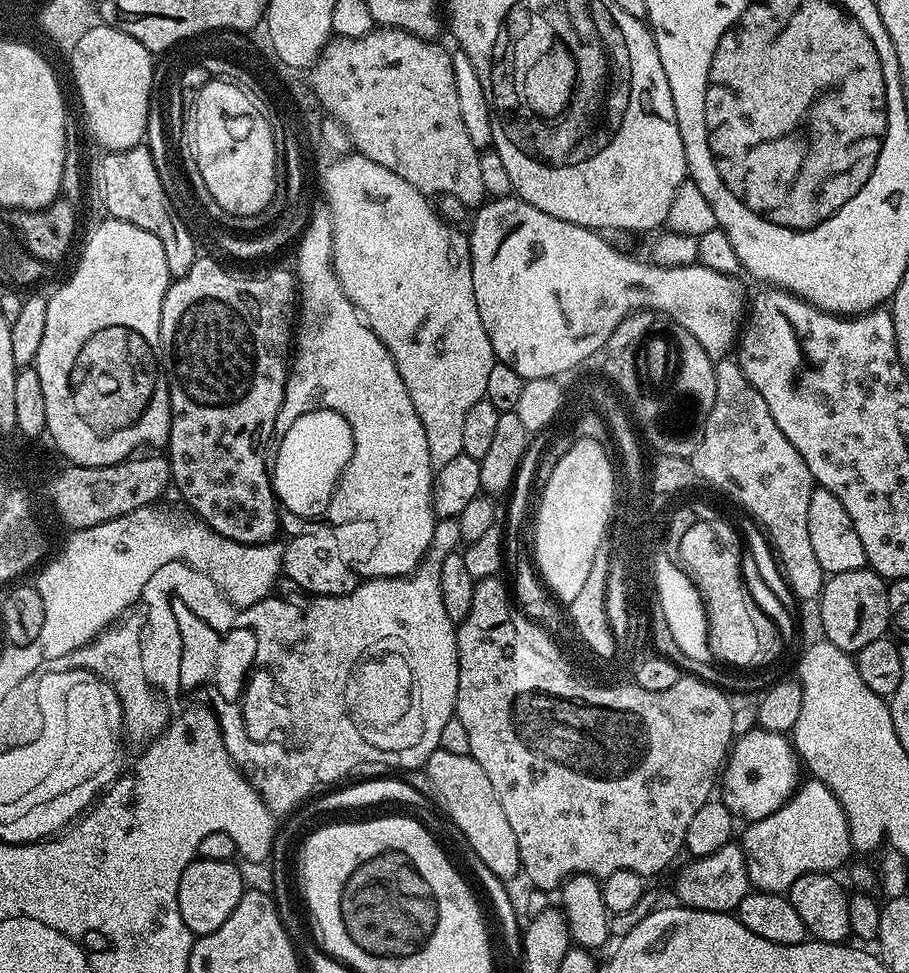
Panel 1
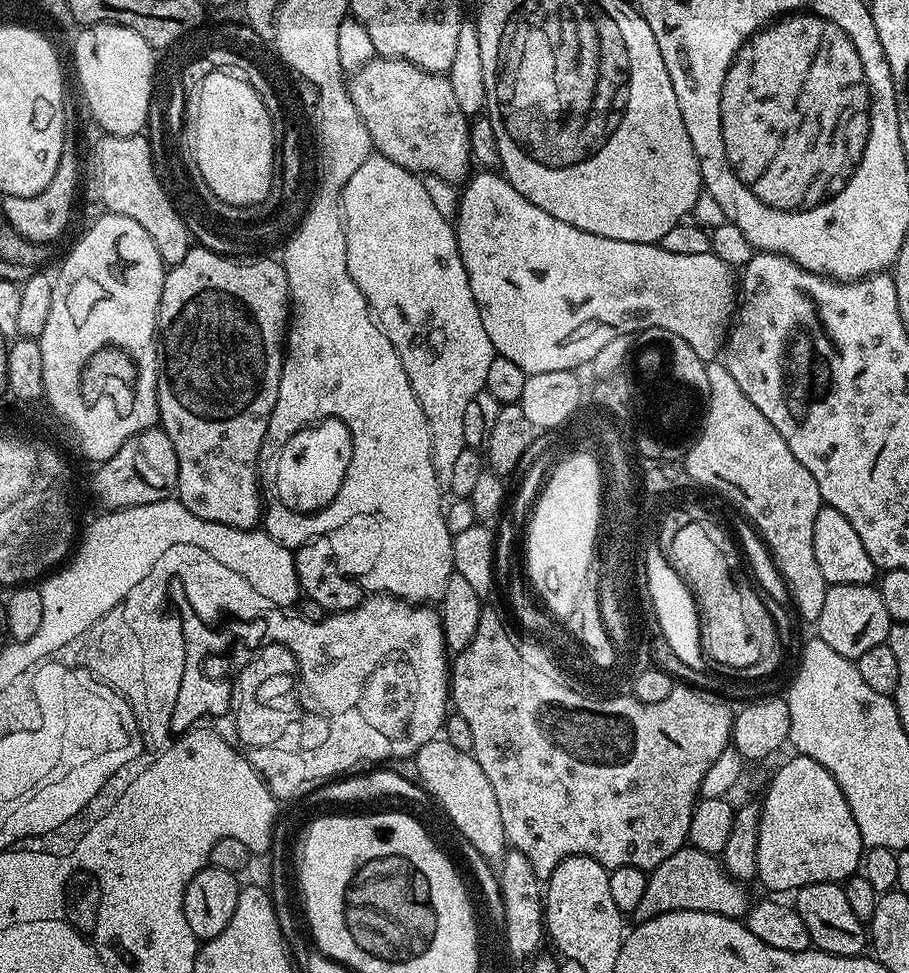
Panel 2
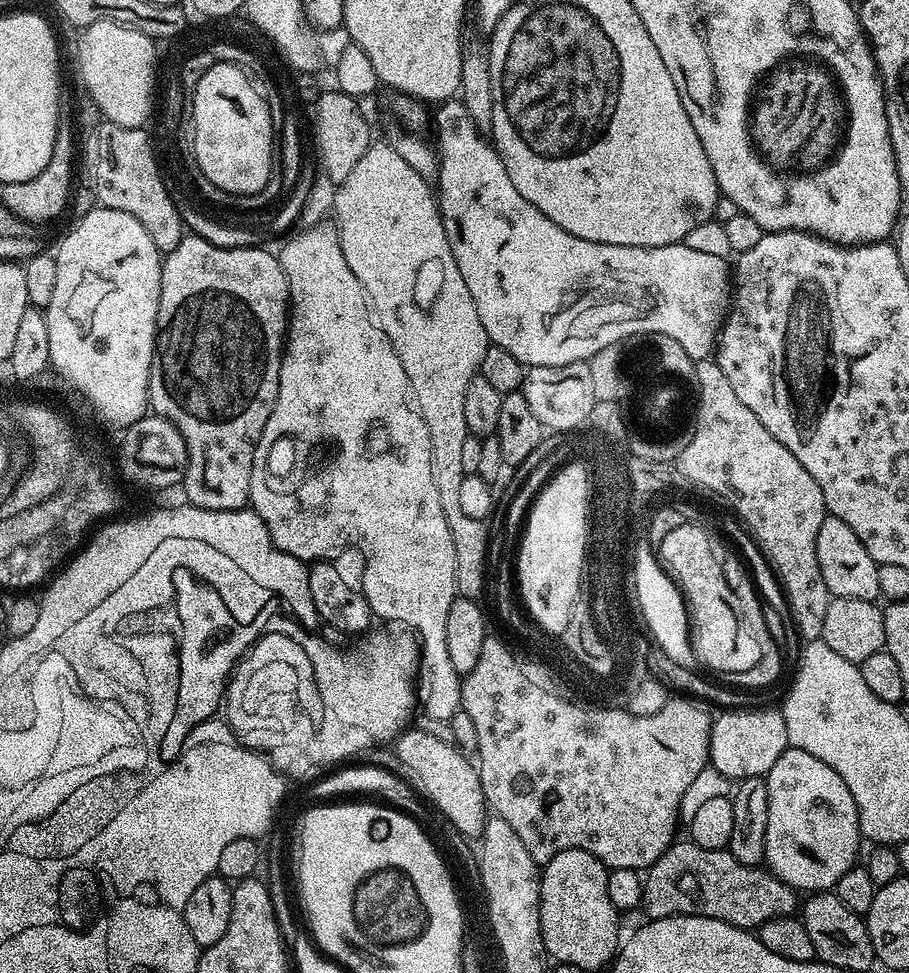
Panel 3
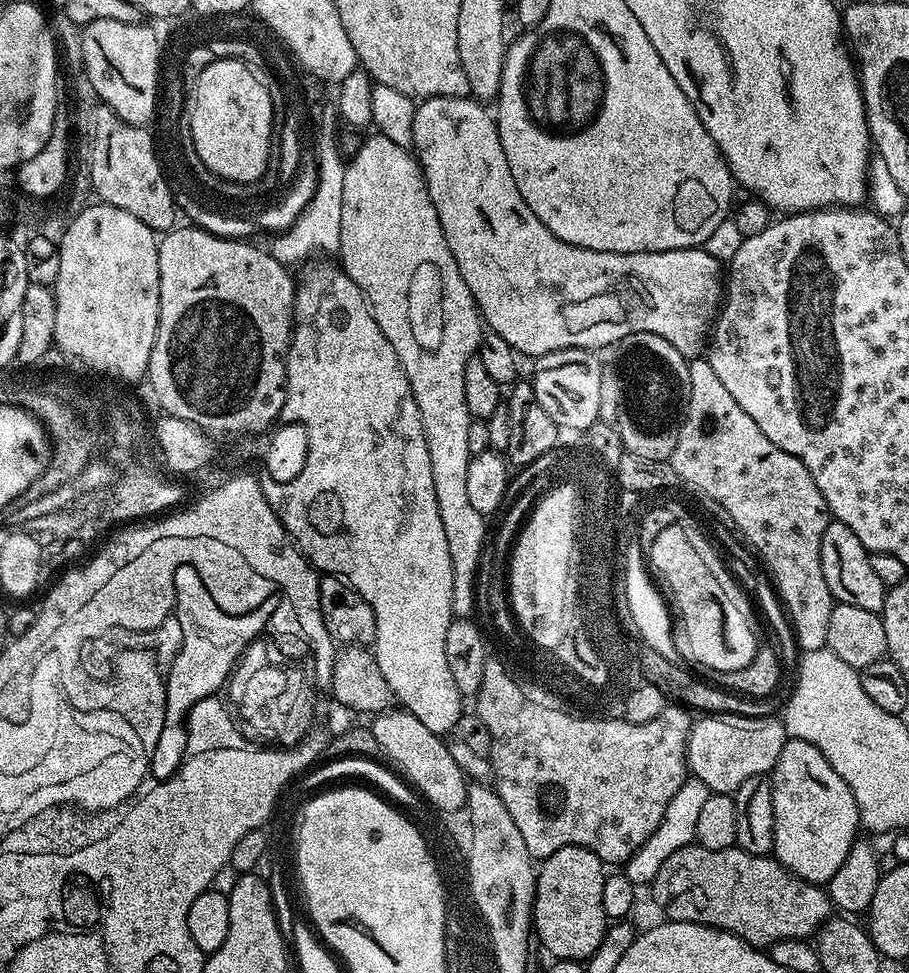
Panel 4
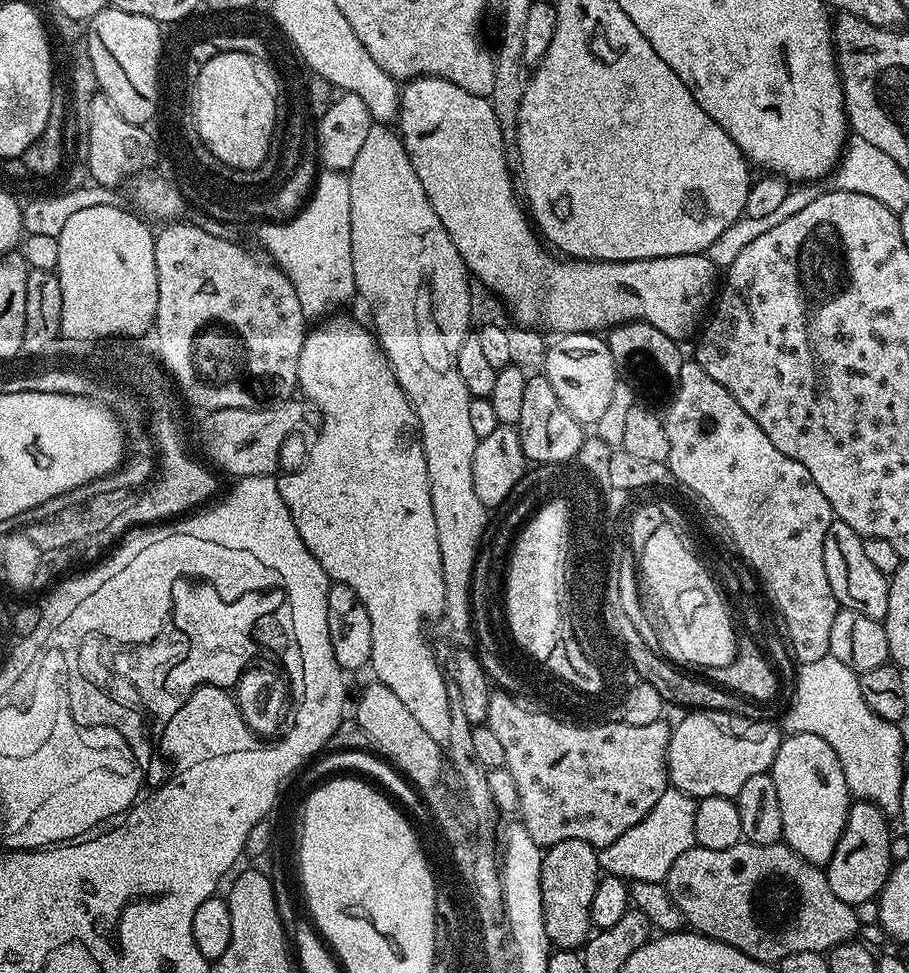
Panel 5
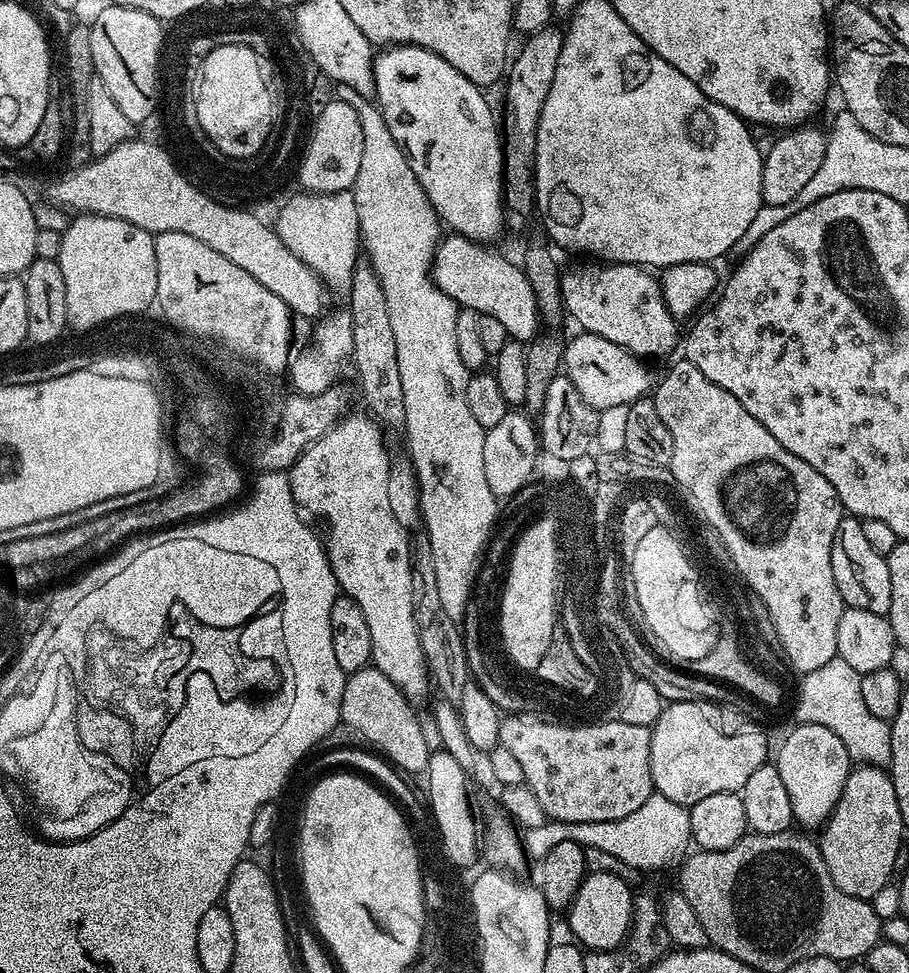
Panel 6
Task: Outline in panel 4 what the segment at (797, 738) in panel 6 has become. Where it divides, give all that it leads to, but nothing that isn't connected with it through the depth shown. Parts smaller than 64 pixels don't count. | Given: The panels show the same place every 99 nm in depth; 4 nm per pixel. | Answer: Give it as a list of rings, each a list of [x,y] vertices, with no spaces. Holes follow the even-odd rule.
[[[791,738],[785,739],[782,754],[778,754],[778,762],[770,773],[772,793],[774,794],[774,846],[772,852],[776,861],[786,866],[798,878],[811,884],[827,885],[830,878],[846,862],[846,854],[850,854],[853,844],[858,839],[862,825],[858,806],[854,802],[854,794],[850,794],[850,786],[838,778],[838,774],[822,758],[822,750],[818,746],[810,746],[810,742],[802,742]]]

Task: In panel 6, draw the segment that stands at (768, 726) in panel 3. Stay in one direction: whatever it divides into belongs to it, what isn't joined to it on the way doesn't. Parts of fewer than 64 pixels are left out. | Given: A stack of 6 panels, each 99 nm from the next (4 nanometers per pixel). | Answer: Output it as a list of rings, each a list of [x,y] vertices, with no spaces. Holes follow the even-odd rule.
[[[694,701],[669,703],[652,725],[650,772],[652,787],[670,802],[691,806],[710,794],[740,792],[750,774],[768,759],[768,740],[752,726],[738,734],[722,734],[704,713],[705,705]]]

